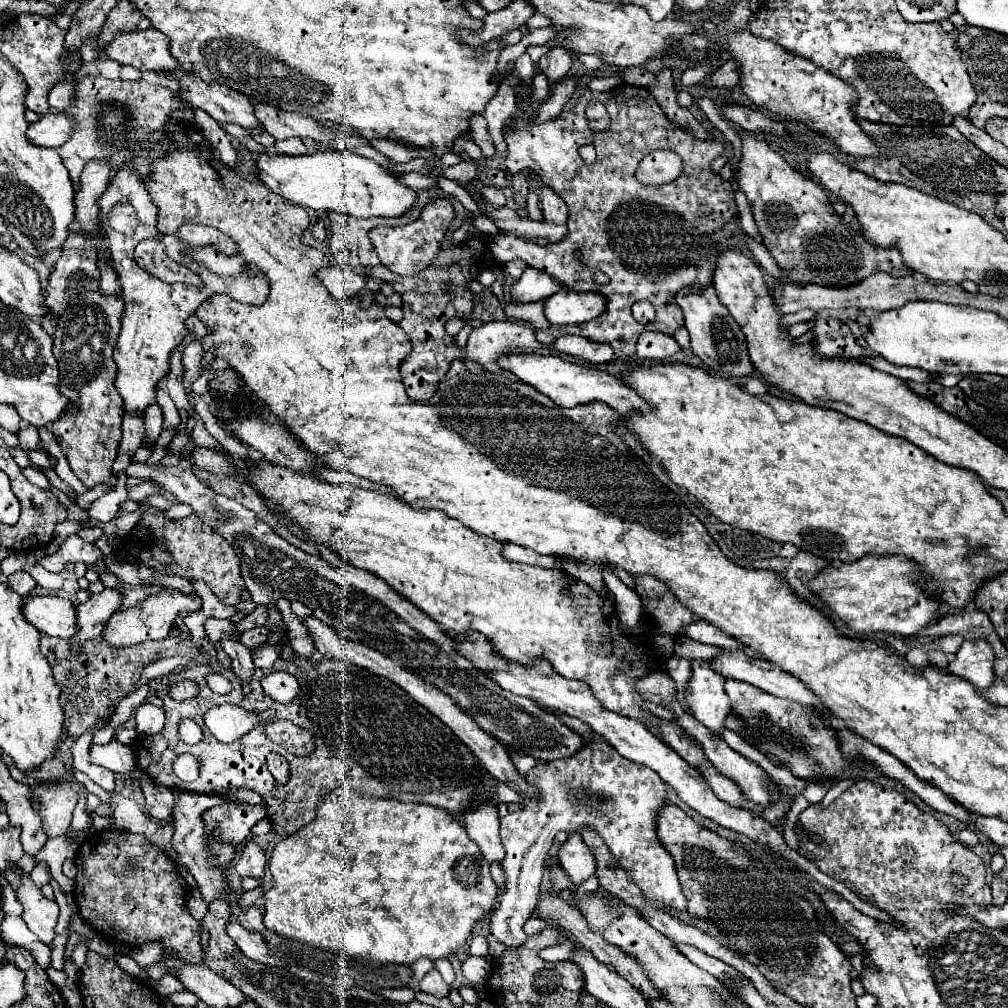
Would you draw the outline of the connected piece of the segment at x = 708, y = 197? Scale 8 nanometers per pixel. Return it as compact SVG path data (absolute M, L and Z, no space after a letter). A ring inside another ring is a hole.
M627 83L605 93L585 91L575 107L565 111L565 119L557 117L541 125L533 125L525 119L513 121L505 133L505 141L509 147L509 173L519 173L529 167L545 185L563 197L569 207L569 233L563 241L543 247L514 235L496 235L491 238L495 261L503 265L521 259L529 267L547 271L547 275L559 279L559 283L571 291L595 291L607 297L607 311L593 319L593 337L587 339L609 343L617 357L621 357L621 353L633 357L635 343L643 331L659 331L675 337L675 331L685 323L679 305L669 301L681 289L703 289L713 285L719 247L711 235L737 217L733 183L723 181L711 165L725 153L725 143L693 137L665 117L649 89ZM591 99L605 105L611 125L607 131L591 133L591 143L597 147L597 161L585 165L579 147L589 143L585 105ZM655 149L671 149L683 159L683 173L669 185L653 187L635 179L637 161ZM575 251L581 251L583 263L573 259ZM595 271L607 273L611 283L595 285ZM643 299L649 301L657 313L655 321L649 325L637 323L631 315L631 305Z

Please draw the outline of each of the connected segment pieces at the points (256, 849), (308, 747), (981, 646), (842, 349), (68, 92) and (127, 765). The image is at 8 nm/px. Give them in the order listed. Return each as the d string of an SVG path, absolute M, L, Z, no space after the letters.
M247 841L241 845L241 857L235 863L235 871L241 877L255 877L255 879L263 879L263 871L265 871L265 855L261 851L261 847L253 841Z
M275 720L268 723L265 728L267 737L287 749L291 755L309 755L315 749L315 741L309 731L295 725L289 720Z
M979 639L979 641L965 641L961 649L955 655L955 661L949 663L949 671L953 675L959 675L963 679L969 679L969 683L975 689L987 689L993 679L993 663L995 663L995 653L993 647Z
M815 317L815 339L811 345L827 357L845 357L845 359L859 359L865 355L865 349L861 349L851 333L851 329L837 321L837 319L821 319Z
M71 77L65 83L59 83L51 89L49 93L49 105L53 105L57 111L65 111L69 109L69 105L73 103L73 89L75 89L75 79Z
M111 741L107 745L93 745L89 751L89 761L93 765L107 767L115 773L125 773L129 775L131 769L135 767L135 753L131 747L121 745L119 741Z

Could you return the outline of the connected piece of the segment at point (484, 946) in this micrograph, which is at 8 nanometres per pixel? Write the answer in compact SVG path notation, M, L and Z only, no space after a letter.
M474 936L471 940L471 955L486 957L488 954L488 942L485 937Z

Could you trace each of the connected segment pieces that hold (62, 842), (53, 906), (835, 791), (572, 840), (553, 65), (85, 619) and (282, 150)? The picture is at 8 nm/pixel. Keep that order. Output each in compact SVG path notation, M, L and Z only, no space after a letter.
M65 835L61 837L51 837L47 839L47 843L41 847L41 851L35 855L35 865L37 863L47 863L49 869L51 869L51 875L53 879L61 885L61 889L71 895L73 893L73 887L75 887L75 881L65 877L63 871L61 871L61 865L67 857L75 855L77 853L77 847L79 843L73 841L73 839L67 839Z
M9 863L7 869L11 869L21 879L21 885L15 889L15 895L17 895L17 901L23 905L23 921L39 937L39 941L51 947L51 941L55 937L53 929L59 915L57 903L45 899L41 895L41 889L31 881L27 873L19 869L17 863Z
M847 777L847 779L839 781L839 783L837 783L837 785L835 785L835 787L833 787L833 789L831 789L827 795L825 795L825 799L823 799L823 805L829 805L829 803L831 803L831 801L833 801L837 795L841 795L841 793L843 793L843 791L845 791L849 785L853 785L853 781L855 781L853 777Z
M577 833L569 835L569 839L559 847L557 861L577 885L585 883L589 877L595 875L595 859L591 855L591 849L583 845L581 835Z
M549 47L549 51L539 59L539 69L541 73L551 81L557 83L565 79L565 75L571 69L571 51L565 47Z
M105 587L97 597L91 595L85 603L77 603L77 621L79 621L79 631L71 639L73 647L71 651L75 653L81 645L89 639L95 639L101 635L107 619L121 609L121 599L123 593L119 587Z
M285 139L285 141L277 141L273 145L273 153L277 153L277 155L305 155L307 147L303 145L301 139Z

